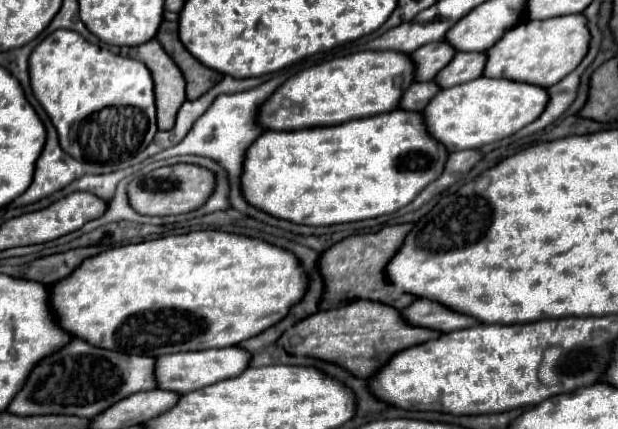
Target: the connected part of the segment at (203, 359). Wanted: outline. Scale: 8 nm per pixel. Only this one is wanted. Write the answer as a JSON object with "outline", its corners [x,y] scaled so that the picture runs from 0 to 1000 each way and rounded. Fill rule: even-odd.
{"outline":[[[374,807],[364,816],[322,816],[322,821],[293,821],[293,825],[270,825],[267,834],[254,839],[254,895],[257,904],[273,904],[290,918],[303,918],[312,909],[325,909],[348,890],[361,890],[371,881],[383,881],[393,872],[406,848],[406,821],[387,807]]]}

